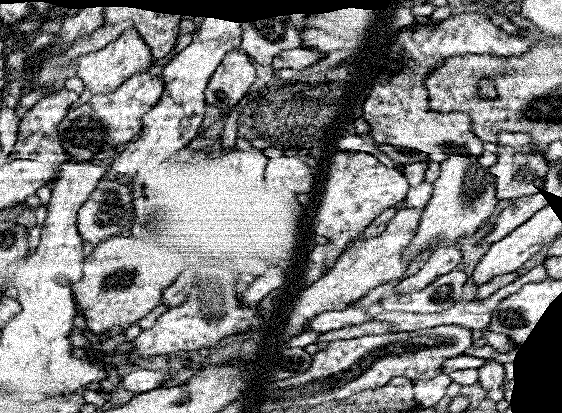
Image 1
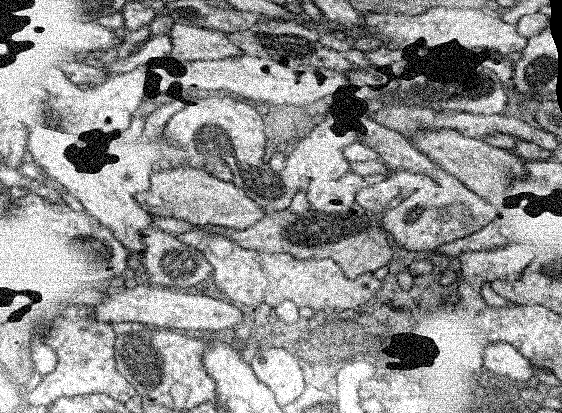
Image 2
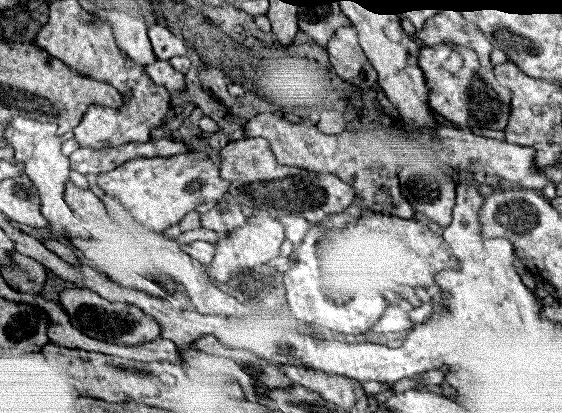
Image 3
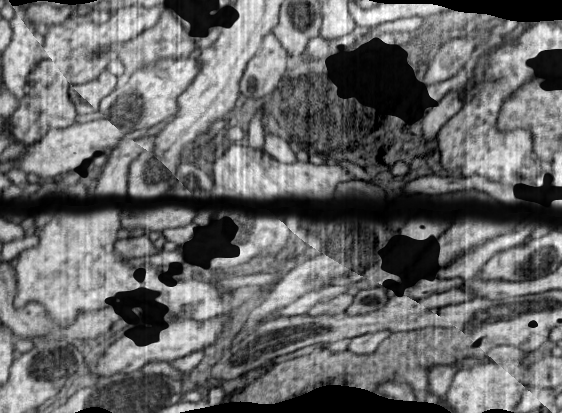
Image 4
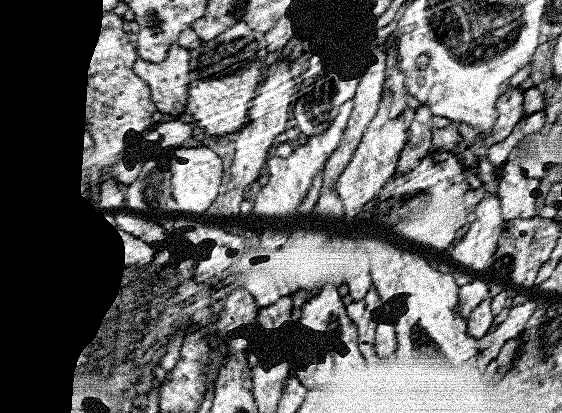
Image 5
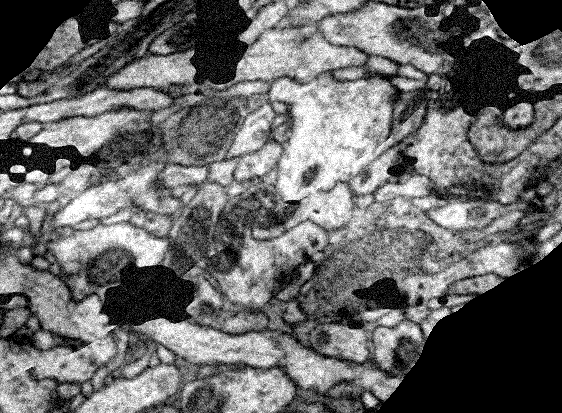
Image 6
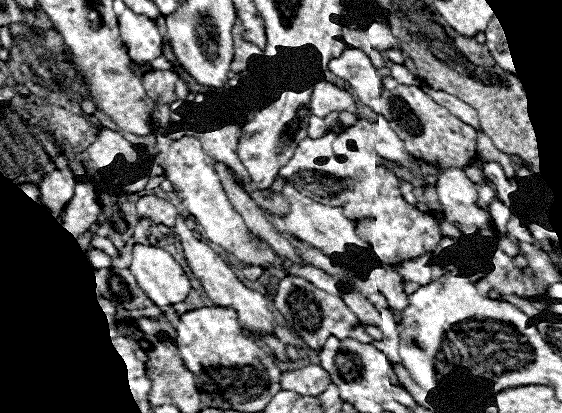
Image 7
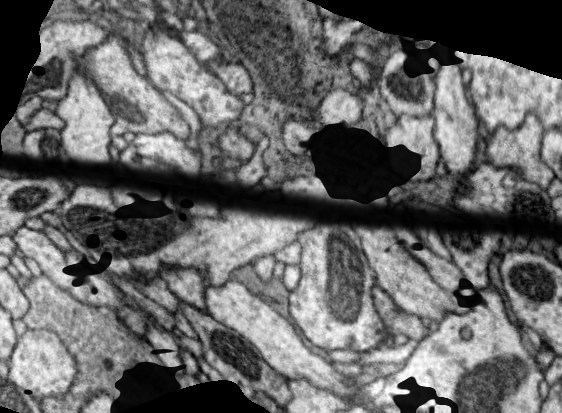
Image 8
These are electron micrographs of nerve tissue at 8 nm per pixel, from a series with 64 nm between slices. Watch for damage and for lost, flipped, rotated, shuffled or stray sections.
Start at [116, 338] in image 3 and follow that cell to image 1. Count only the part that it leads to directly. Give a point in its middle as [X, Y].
[443, 293]

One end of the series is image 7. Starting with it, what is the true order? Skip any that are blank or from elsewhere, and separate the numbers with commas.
7, 5, 8, 2, 3, 4, 1, 6

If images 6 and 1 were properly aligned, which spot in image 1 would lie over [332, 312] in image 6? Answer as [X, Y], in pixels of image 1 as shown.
[245, 104]

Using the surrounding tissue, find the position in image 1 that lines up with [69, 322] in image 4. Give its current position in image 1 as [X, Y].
[34, 412]

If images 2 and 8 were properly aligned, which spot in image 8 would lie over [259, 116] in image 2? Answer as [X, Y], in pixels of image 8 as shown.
[290, 302]

